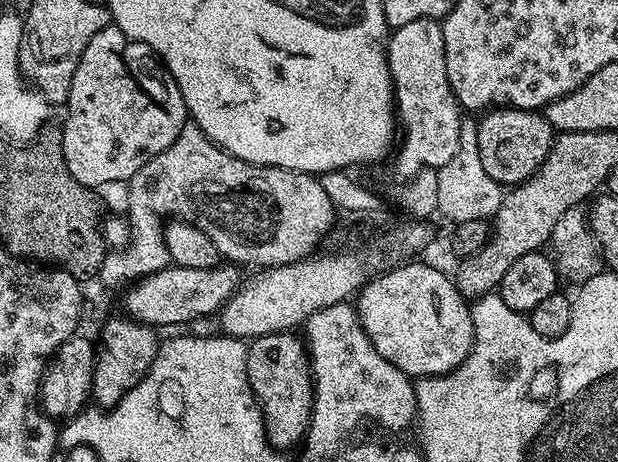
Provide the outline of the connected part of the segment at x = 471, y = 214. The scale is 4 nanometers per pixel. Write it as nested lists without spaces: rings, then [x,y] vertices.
[[[461,129],[458,150],[451,156],[451,160],[437,167],[437,213],[452,224],[468,220],[487,221],[495,217],[503,195],[500,183],[486,176],[478,153],[476,130]]]

